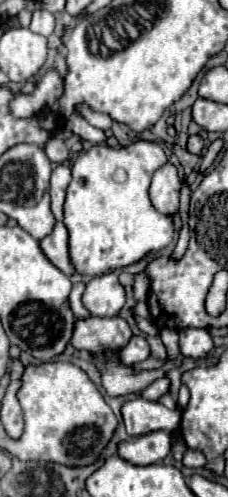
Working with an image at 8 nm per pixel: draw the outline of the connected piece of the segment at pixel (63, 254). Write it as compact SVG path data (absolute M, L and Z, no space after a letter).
M56 222L54 232L50 236L46 236L44 240L40 240L40 248L44 250L46 258L60 268L66 276L76 274L72 262L70 262L70 254L68 254L68 230L62 222Z

